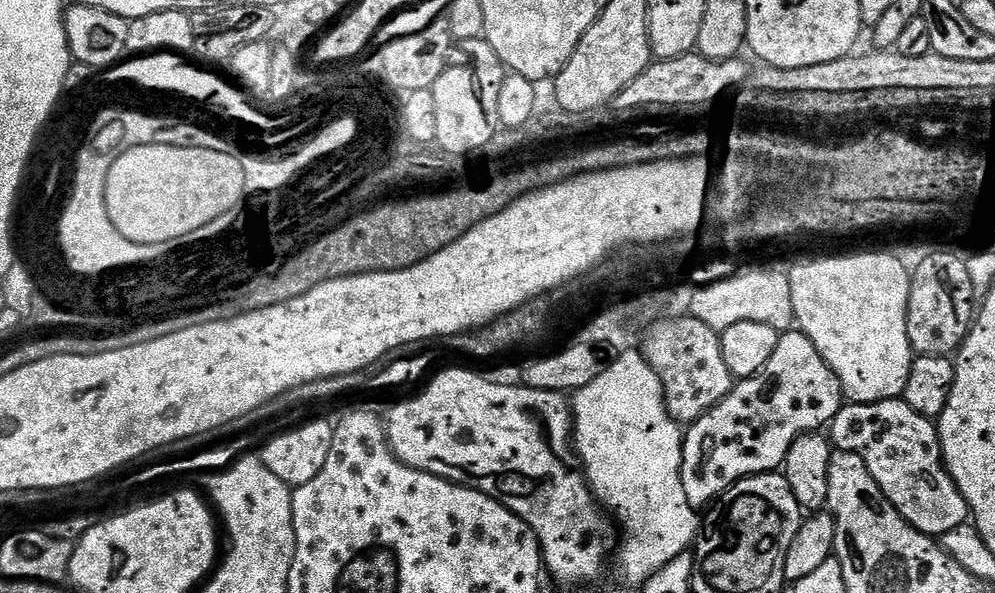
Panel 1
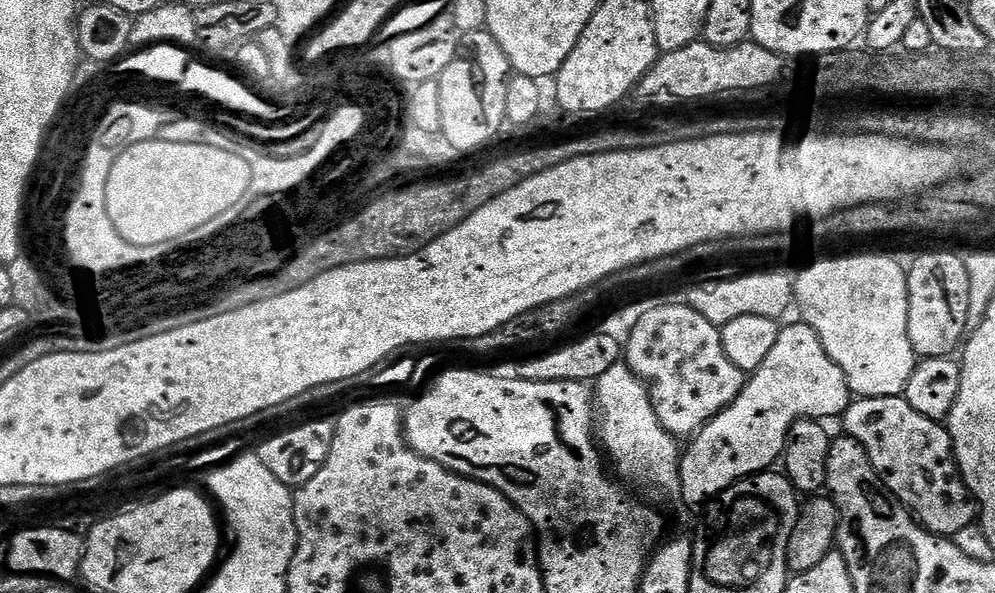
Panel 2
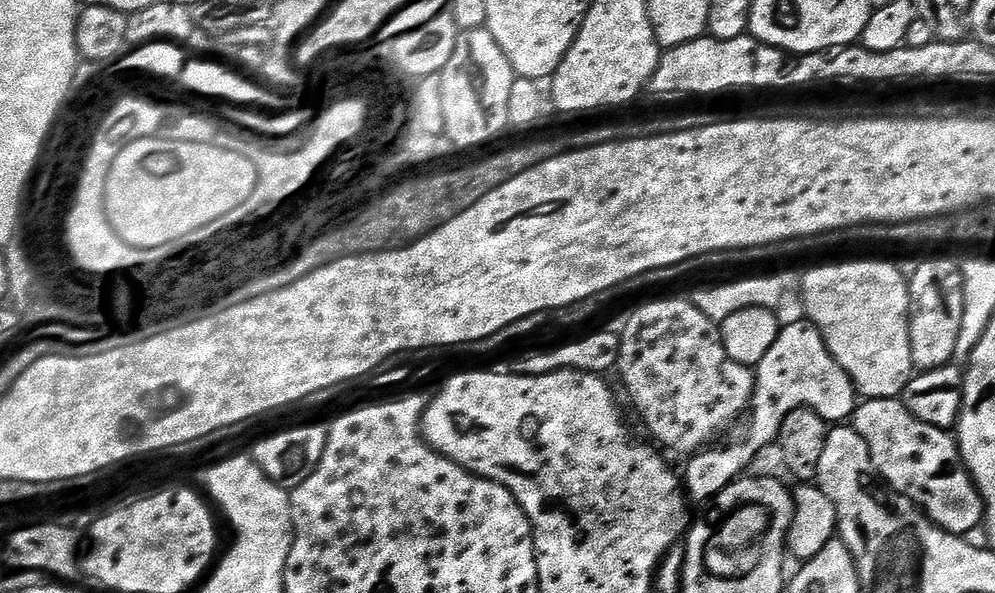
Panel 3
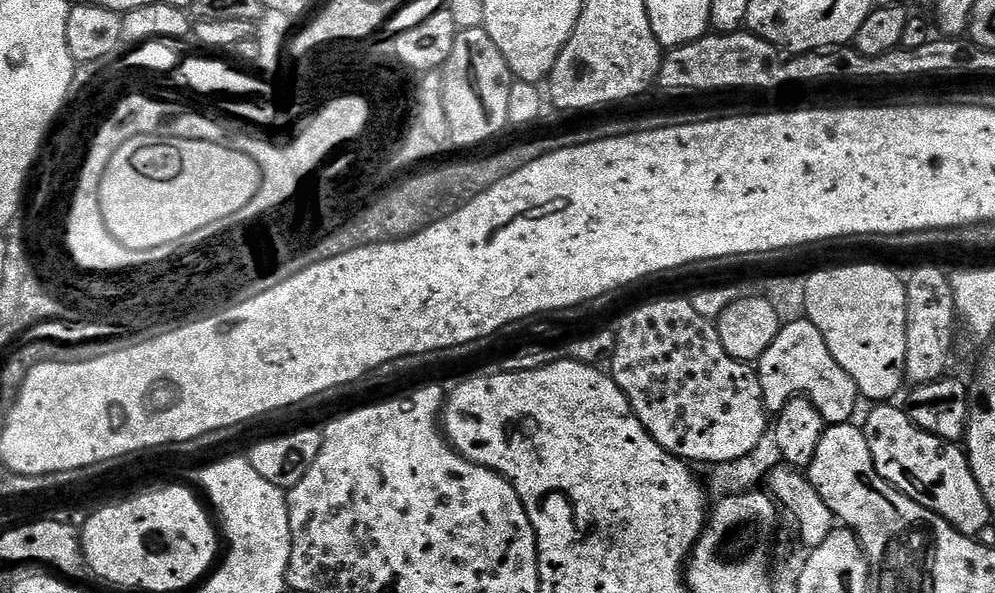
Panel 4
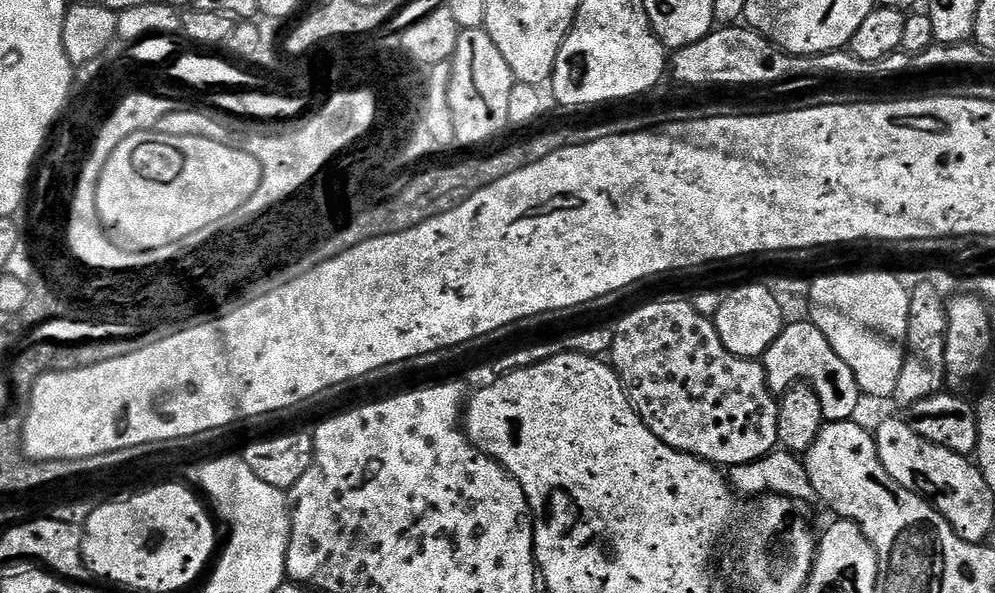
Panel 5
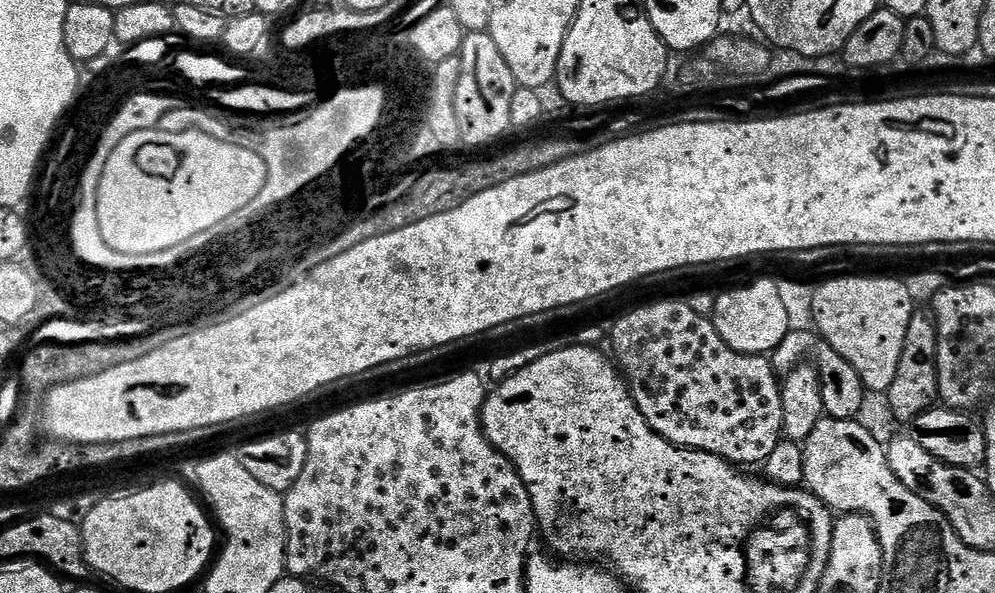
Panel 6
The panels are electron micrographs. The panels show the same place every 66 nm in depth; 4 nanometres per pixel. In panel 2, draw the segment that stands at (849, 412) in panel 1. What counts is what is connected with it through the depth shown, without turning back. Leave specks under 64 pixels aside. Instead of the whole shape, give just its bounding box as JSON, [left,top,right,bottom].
[842,396,978,538]

